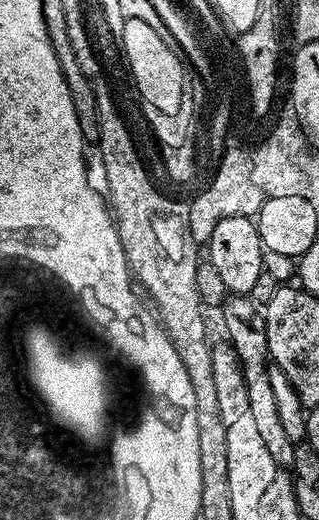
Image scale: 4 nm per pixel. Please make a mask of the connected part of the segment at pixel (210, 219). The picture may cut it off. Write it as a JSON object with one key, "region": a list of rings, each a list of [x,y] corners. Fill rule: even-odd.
{"region":[[[227,149],[217,160],[216,165],[218,165],[218,172],[215,173],[214,180],[188,203],[186,220],[190,238],[198,245],[209,244],[212,229],[216,229],[216,225],[220,225],[224,217],[254,217],[262,207],[264,194],[260,185],[254,180],[249,154],[237,155],[233,149]]]}

